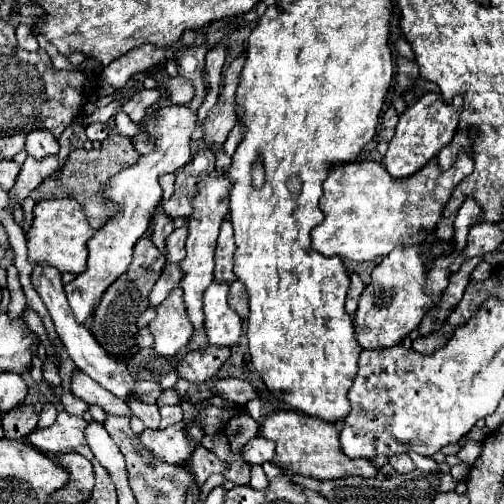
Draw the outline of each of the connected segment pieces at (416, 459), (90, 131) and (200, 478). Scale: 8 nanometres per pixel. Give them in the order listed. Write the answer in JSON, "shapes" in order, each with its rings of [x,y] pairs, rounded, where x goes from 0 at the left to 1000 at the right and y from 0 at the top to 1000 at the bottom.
{"shapes":[[[[813,897],[812,905],[815,905],[815,911],[819,913],[823,925],[827,925],[827,931],[851,937],[851,935],[861,935],[861,937],[871,937],[871,927],[869,921],[851,907],[841,907],[837,903],[827,903],[821,897]]],[[[181,244],[181,248],[173,252],[173,272],[177,272],[181,280],[188,280],[188,276],[204,280],[212,268],[216,268],[216,256],[212,256],[208,244]]],[[[395,883],[395,887],[387,887],[379,911],[371,915],[371,931],[391,946],[391,958],[403,962],[415,950],[415,942],[450,935],[454,919],[435,915],[435,907],[427,899],[419,899],[419,895],[411,895],[407,887]]]]}

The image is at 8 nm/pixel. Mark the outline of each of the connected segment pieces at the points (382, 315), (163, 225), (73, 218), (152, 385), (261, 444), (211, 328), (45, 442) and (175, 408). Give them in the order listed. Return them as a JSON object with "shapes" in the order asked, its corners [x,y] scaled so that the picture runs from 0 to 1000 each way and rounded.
{"shapes":[[[[923,395],[915,407],[907,435],[903,435],[903,490],[895,506],[871,506],[859,514],[855,530],[843,530],[843,514],[835,510],[835,486],[819,490],[784,490],[776,506],[760,514],[752,530],[736,542],[736,562],[724,569],[720,585],[712,589],[712,605],[700,629],[704,673],[720,692],[760,692],[792,685],[800,673],[812,669],[819,653],[831,649],[843,621],[863,609],[871,585],[883,577],[891,562],[891,526],[927,486],[927,458],[938,442],[954,431],[954,411],[938,395]]],[[[308,419],[308,450],[304,450],[304,482],[312,494],[319,494],[327,502],[327,474],[331,466],[343,458],[343,435],[335,435],[335,427],[327,419]]],[[[93,395],[69,407],[65,415],[65,446],[54,458],[54,494],[58,522],[85,522],[117,534],[121,542],[137,538],[157,546],[173,526],[173,478],[185,470],[188,454],[181,454],[161,407],[149,395]]],[[[274,754],[268,764],[268,782],[280,782],[280,796],[292,796],[292,800],[308,800],[312,788],[319,784],[319,768],[315,758],[296,754]]],[[[514,863],[478,891],[478,907],[494,923],[522,923],[526,915],[538,915],[542,903],[546,903],[546,879]]],[[[419,562],[407,577],[407,657],[419,685],[462,688],[478,669],[478,633],[450,605],[454,562]]],[[[121,815],[109,843],[93,851],[69,851],[50,867],[50,875],[85,899],[137,899],[157,883],[169,883],[169,847],[173,835],[165,827],[145,827],[133,815]]],[[[327,804],[315,815],[319,815],[319,851],[331,851],[335,843],[363,835],[363,812],[355,804]]]]}

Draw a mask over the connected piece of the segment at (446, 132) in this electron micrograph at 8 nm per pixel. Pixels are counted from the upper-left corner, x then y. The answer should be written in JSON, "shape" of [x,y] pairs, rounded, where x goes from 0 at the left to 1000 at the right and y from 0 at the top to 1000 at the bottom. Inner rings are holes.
{"shape":[[[847,185],[839,188],[819,212],[812,212],[796,232],[792,232],[792,248],[788,260],[772,284],[772,296],[760,312],[760,327],[764,335],[784,351],[815,351],[819,343],[827,343],[835,331],[843,331],[855,315],[867,312],[867,304],[887,292],[907,260],[907,244],[911,244],[911,224],[915,224],[915,192],[903,192],[895,208],[887,208],[871,188],[863,185]]]}

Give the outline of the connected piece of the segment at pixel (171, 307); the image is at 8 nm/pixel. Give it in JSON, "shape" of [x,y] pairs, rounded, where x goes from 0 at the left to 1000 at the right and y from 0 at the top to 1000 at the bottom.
{"shape":[[[347,569],[335,589],[308,609],[308,633],[296,641],[296,653],[308,673],[304,696],[319,708],[343,708],[375,681],[383,645],[371,633],[359,569]]]}

